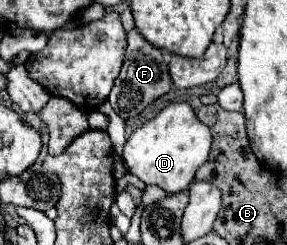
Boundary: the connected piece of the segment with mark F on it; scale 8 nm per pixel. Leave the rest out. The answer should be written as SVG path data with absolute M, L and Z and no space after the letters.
M137 30L129 32L127 42L129 44L125 50L125 62L123 62L121 74L115 80L115 86L107 98L109 104L113 106L113 110L123 120L129 120L129 118L135 118L137 114L141 114L153 100L167 94L173 84L171 76L169 76L169 56L163 50L157 50L149 42L145 42Z

